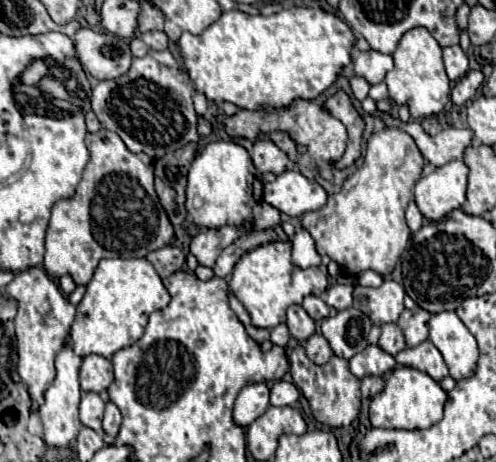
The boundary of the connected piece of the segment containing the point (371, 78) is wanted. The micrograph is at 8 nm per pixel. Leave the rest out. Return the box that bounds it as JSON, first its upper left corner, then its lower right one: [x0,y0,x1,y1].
[353,51,393,85]

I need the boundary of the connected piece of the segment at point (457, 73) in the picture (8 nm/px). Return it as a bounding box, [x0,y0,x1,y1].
[443,45,469,81]

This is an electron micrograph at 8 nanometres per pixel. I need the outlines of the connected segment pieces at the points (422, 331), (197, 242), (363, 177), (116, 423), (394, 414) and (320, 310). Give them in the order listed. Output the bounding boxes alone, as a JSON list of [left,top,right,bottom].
[[397,309,429,347],[189,225,247,267],[301,127,423,277],[103,403,121,437],[369,365,447,431],[301,295,329,321]]

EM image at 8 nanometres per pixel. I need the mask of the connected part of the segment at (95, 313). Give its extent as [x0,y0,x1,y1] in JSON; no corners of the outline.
[71,259,169,359]

